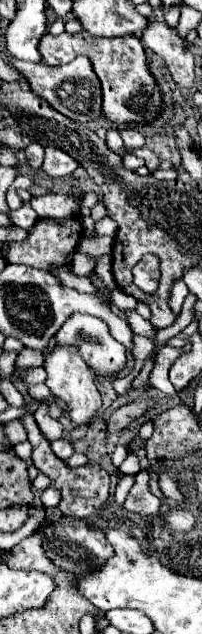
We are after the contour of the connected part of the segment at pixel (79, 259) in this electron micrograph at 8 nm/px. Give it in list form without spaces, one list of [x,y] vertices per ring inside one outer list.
[[[76,253],[76,255],[74,255],[74,263],[72,263],[72,271],[74,271],[74,275],[88,277],[90,271],[94,269],[94,265],[96,265],[96,259],[94,259],[92,255]]]

